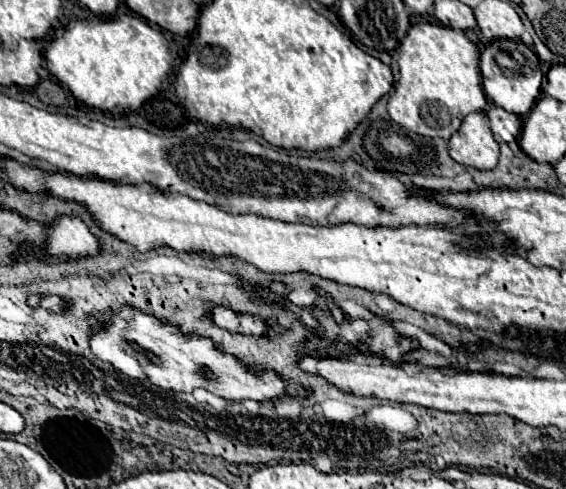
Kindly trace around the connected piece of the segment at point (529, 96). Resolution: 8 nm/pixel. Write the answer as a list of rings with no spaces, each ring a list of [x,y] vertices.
[[[493,40],[481,54],[481,74],[485,94],[501,108],[513,110],[513,114],[525,116],[531,112],[539,92],[543,72],[537,54],[521,40]]]

